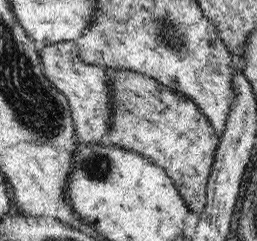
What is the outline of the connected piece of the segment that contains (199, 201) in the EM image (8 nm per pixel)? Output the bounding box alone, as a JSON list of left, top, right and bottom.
[108,67,219,214]

